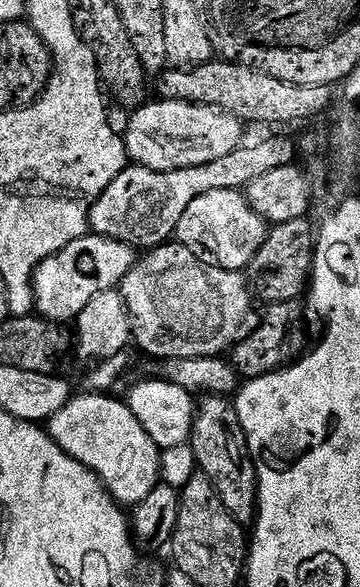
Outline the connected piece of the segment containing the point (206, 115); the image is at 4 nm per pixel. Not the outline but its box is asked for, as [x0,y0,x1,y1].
[123,98,242,172]

